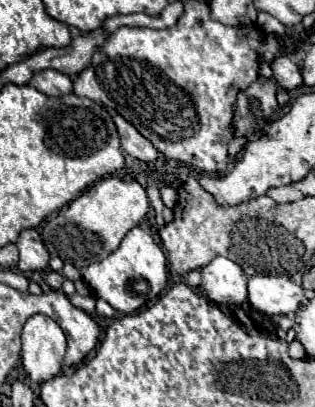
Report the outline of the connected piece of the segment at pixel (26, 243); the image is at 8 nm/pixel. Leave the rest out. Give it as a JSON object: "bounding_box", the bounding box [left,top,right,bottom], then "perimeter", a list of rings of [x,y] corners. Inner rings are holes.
{"bounding_box":[16,229,48,271],"perimeter":[[[26,229],[20,233],[16,247],[20,251],[20,271],[42,271],[48,267],[48,251],[40,239],[40,235],[34,229]]]}

